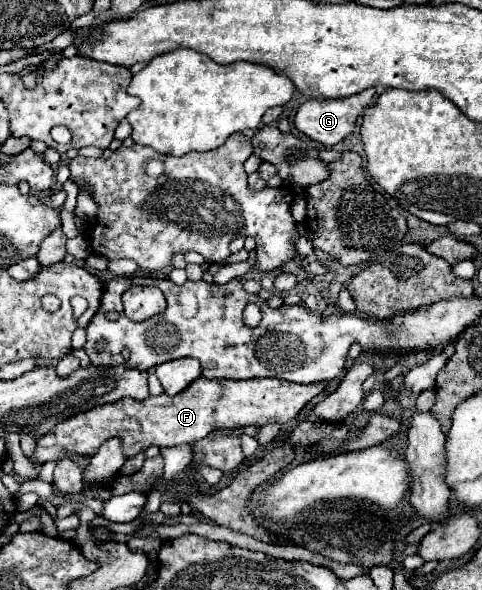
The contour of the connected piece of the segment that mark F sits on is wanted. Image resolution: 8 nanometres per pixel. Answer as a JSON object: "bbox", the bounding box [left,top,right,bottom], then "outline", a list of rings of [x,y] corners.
{"bbox":[30,377,326,463],"outline":[[[198,377],[188,389],[170,397],[166,393],[158,397],[148,397],[136,401],[124,397],[114,403],[94,407],[90,411],[68,417],[58,423],[50,433],[42,435],[36,441],[36,451],[30,457],[32,463],[60,461],[68,455],[92,457],[100,445],[112,437],[122,441],[126,457],[134,457],[140,451],[146,451],[150,445],[174,447],[182,443],[194,443],[216,429],[236,429],[244,425],[262,427],[268,423],[288,423],[292,421],[306,403],[324,391],[326,383],[290,383],[282,379],[248,379],[248,381],[230,381],[230,379],[204,379]]]}

